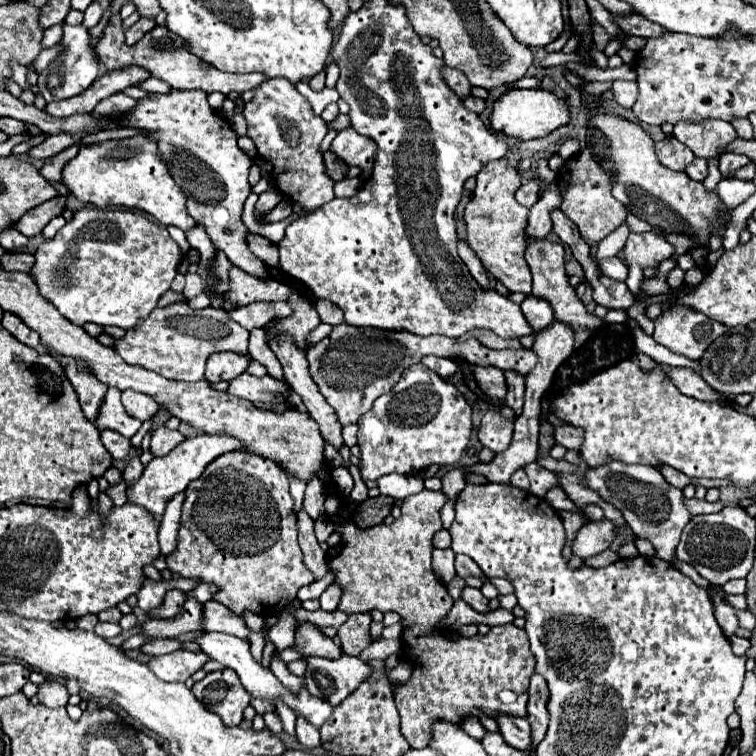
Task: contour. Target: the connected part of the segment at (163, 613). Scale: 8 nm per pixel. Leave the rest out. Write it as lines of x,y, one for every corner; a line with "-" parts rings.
167,591
165,599
163,599
163,605
157,607
157,611
149,611
149,617
151,619
169,619
173,615
179,613
181,605
185,603
185,593
183,591

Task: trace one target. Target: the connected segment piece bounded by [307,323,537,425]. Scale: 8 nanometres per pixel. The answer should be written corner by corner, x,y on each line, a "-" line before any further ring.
347,323
335,325
325,339
315,343
307,351
307,361
313,381
317,383
327,403
331,403
331,407
335,409
339,421
345,425
355,425
359,417
371,409
373,401
379,395
389,393
391,387
399,381
401,373
413,363
419,363
425,355
451,359
457,357
471,365
495,365
499,369
515,369
523,375
527,375
537,363
537,355
531,349
495,351
479,343
475,337
469,337
465,341
445,335
419,337
409,335
409,331
381,331
373,327
351,327

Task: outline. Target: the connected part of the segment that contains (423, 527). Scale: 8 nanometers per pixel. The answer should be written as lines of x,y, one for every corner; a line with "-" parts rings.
423,489
417,495
403,499
401,517
393,521
393,525
375,525
369,529
357,527
353,519
343,519
341,515
333,515
331,523
341,535
341,553
331,559
329,569
335,575
335,583
341,587
341,601
339,611
351,613
365,613
365,611
395,611
403,617
403,659
415,665
413,675
407,683
395,683
395,703
401,715
401,733
407,737
413,749
423,749
431,739
431,721
445,719
457,723
465,715
479,715
487,713
495,717
499,711
505,711
515,717
527,715
527,687
529,677
535,671
535,659
529,651
529,641
523,629
515,627
513,623
493,627
487,635
461,637
457,641
449,641
445,635
439,633
437,623
445,617
453,605
447,589
443,583
433,575
431,569
431,539
441,529
439,511
445,505
447,495
443,491
429,491

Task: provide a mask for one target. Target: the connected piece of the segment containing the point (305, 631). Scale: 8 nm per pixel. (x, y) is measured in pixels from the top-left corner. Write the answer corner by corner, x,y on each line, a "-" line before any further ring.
303,621
299,623
299,629
295,633
295,645
279,651
279,655
285,663
291,663
303,657
337,659
341,655
341,649
315,623

